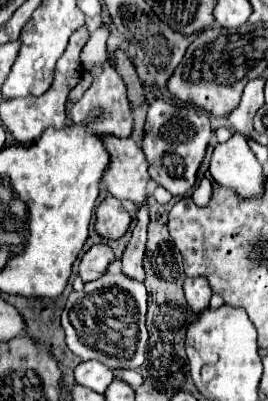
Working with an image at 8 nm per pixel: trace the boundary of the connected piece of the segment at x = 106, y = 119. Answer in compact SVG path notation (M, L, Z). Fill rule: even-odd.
M104 65L104 69L100 71L100 75L94 79L94 83L90 85L90 89L72 105L70 109L70 117L74 123L82 123L90 109L94 107L102 107L104 109L104 117L98 119L92 129L100 135L114 135L114 137L130 137L134 131L134 117L132 117L132 109L130 109L130 101L126 97L126 87L124 81L120 81L120 75L116 75L116 69L112 69L110 65Z

